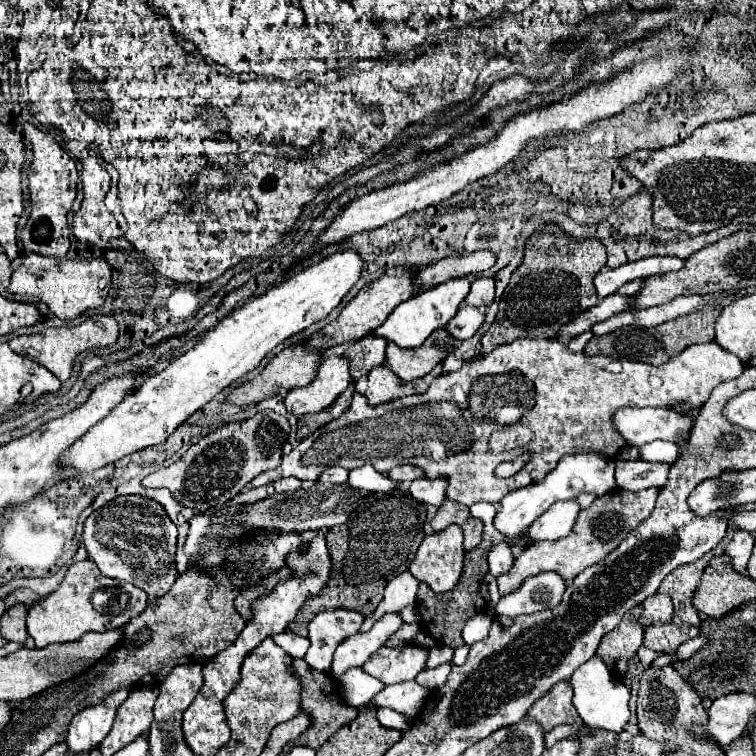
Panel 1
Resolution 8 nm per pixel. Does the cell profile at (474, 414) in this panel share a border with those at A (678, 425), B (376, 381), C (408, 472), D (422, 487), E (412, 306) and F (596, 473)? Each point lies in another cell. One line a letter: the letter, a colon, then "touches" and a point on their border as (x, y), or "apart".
A: touches (629, 406)
B: touches (400, 397)
C: touches (412, 464)
D: touches (441, 476)
E: apart
F: touches (554, 467)

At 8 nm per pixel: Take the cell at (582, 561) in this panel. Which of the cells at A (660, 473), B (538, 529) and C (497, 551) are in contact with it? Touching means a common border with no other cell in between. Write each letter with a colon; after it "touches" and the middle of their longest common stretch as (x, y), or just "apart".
A: touches (639, 490)
B: touches (556, 539)
C: touches (510, 567)

